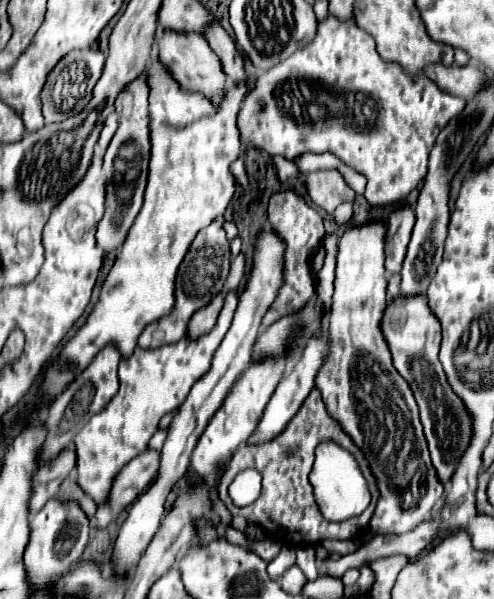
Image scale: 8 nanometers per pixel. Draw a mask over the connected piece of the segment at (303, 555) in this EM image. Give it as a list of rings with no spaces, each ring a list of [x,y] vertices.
[[[312,545],[297,546],[296,564],[301,566],[307,580],[317,580],[319,578],[319,570],[317,570],[317,564],[315,564],[315,551]]]

